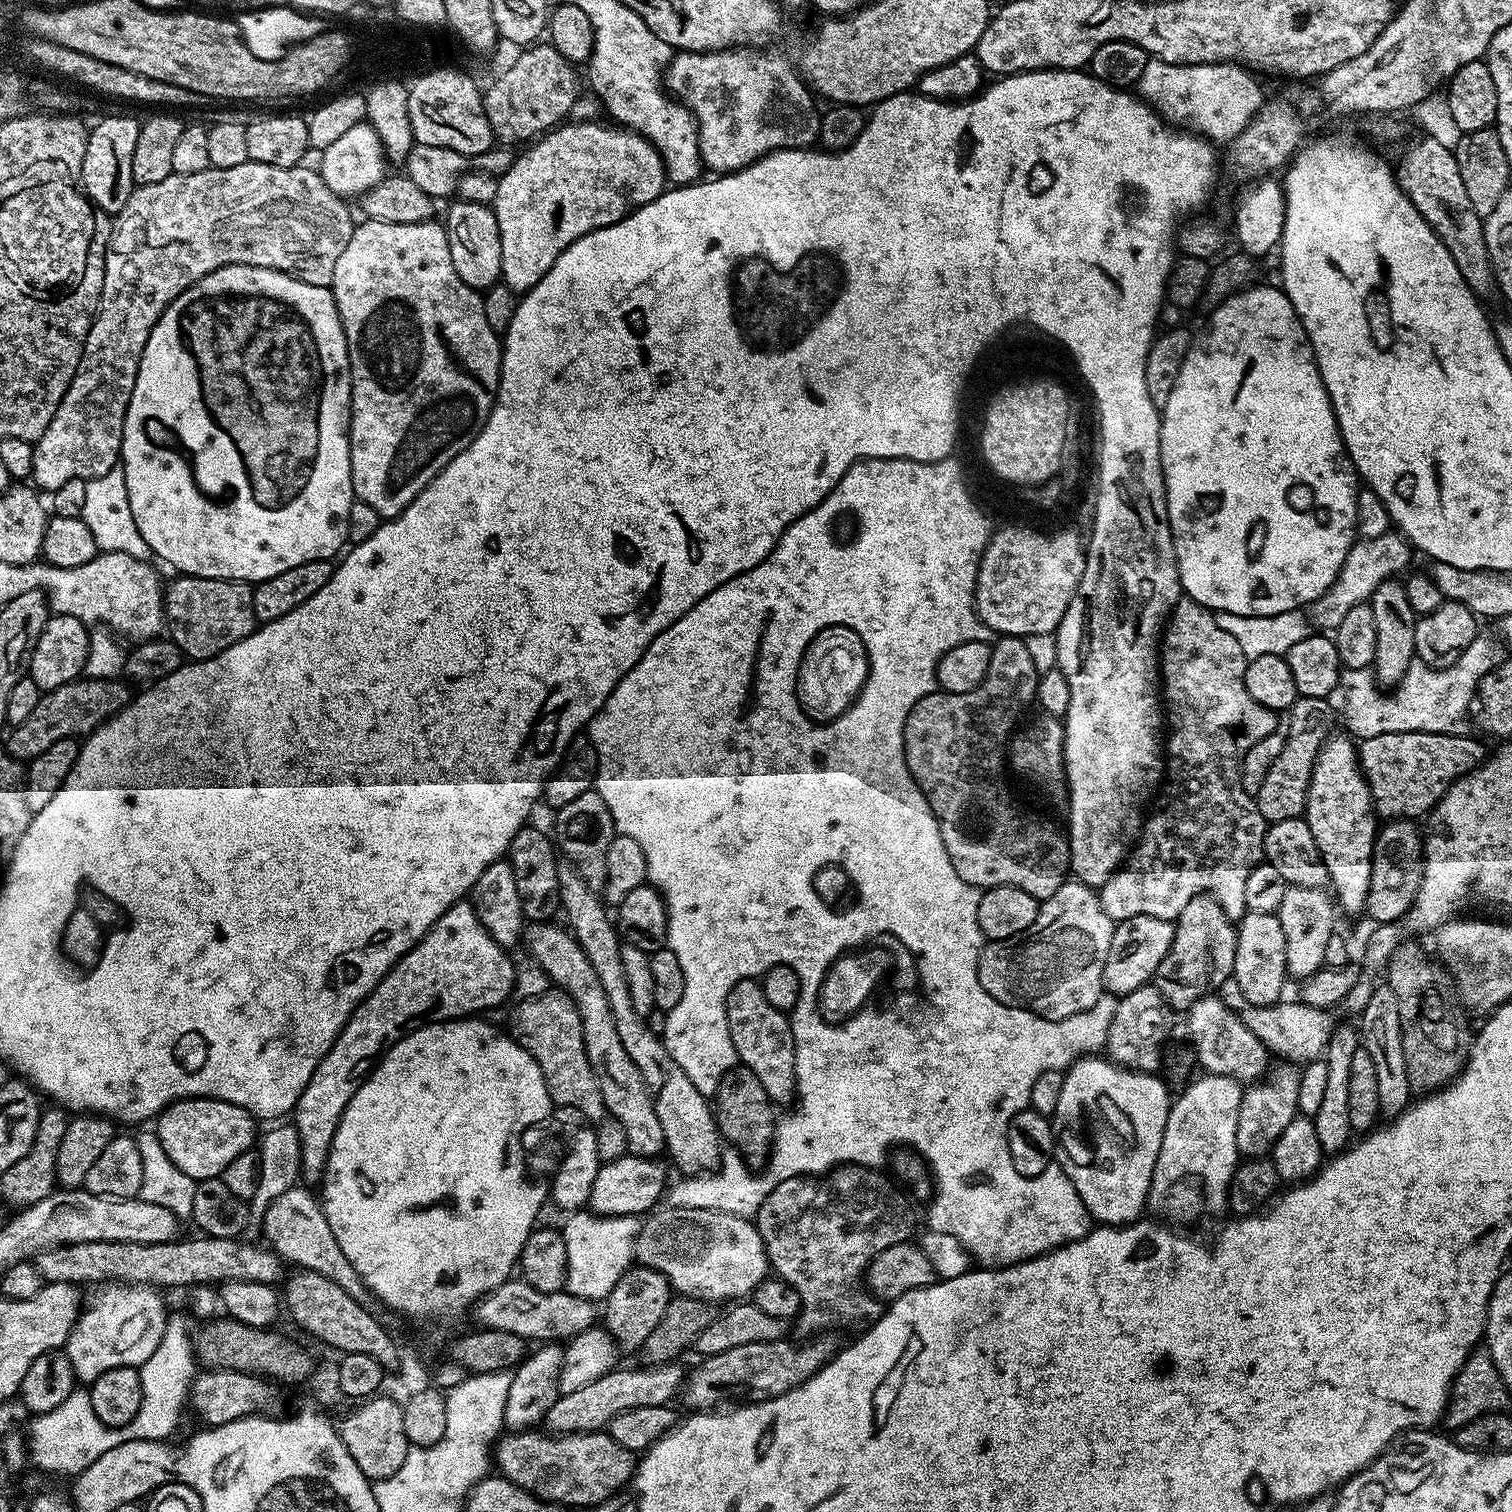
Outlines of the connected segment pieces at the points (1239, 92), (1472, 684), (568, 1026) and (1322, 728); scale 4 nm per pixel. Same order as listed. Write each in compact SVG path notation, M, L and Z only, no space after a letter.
M1152 58L1142 70L1138 92L1144 103L1152 105L1167 123L1211 140L1213 145L1227 146L1250 126L1266 103L1259 82L1251 75L1255 76L1235 62L1171 64Z
M1484 634L1479 635L1448 668L1434 669L1420 658L1413 657L1406 674L1388 697L1376 692L1373 669L1344 668L1340 674L1340 690L1344 692L1345 731L1360 742L1386 733L1469 735L1472 729L1468 723L1461 721L1475 701L1481 678L1492 672L1504 658L1501 645L1494 642L1490 642Z
M549 990L530 1000L521 1000L516 1006L510 1035L538 1062L553 1105L582 1110L589 1122L603 1118L606 1109L602 1090L586 1054L582 1018L576 1003L563 990Z
M1299 695L1296 697L1294 706L1288 709L1286 746L1282 746L1282 754L1274 758L1274 766L1270 766L1262 782L1262 790L1254 796L1258 810L1264 815L1265 821L1295 820L1305 811L1308 802L1308 787L1316 759L1322 746L1334 732L1332 708L1328 703L1329 701L1325 698Z

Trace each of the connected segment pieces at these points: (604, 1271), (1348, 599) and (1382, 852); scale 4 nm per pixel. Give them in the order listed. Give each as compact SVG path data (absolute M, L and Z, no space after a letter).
M588 1210L573 1212L562 1225L568 1259L568 1287L570 1294L593 1302L607 1301L610 1290L618 1286L622 1274L634 1260L636 1236L641 1221L632 1214L593 1214Z
M1389 530L1380 538L1373 540L1357 539L1346 554L1346 562L1342 566L1340 577L1310 606L1311 619L1315 623L1317 620L1324 627L1321 629L1336 629L1342 618L1346 618L1346 614L1354 610L1354 606L1371 601L1374 590L1378 590L1378 586L1382 586L1384 580L1399 577L1401 575L1399 572L1411 562L1412 556L1414 557L1412 545L1395 530Z
M1392 818L1379 829L1372 847L1370 888L1366 894L1364 912L1377 925L1403 921L1418 894L1420 875L1424 872L1424 841L1422 832L1408 818Z

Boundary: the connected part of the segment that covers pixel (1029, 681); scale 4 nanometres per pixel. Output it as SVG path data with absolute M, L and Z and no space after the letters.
M1000 636L997 641L992 644L986 678L974 690L966 690L962 694L937 690L912 707L904 727L904 757L914 782L922 790L938 822L946 854L950 854L950 862L954 862L958 878L981 890L1003 884L1014 886L1018 890L1026 890L1026 894L1030 894L1037 902L1043 902L1050 898L1050 894L1054 894L1054 890L1058 890L1058 886L1064 884L1069 875L1068 838L1048 820L1023 816L1016 809L1012 792L1004 781L1006 749L1017 727L1016 719L1020 712L1033 707L1040 672L1028 649L1027 639Z

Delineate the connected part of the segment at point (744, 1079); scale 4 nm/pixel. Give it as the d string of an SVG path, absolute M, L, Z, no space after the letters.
M743 1066L731 1068L722 1078L718 1090L714 1093L714 1115L716 1117L716 1128L721 1137L733 1144L735 1151L749 1165L763 1165L772 1151L772 1139L776 1136L776 1125L778 1123L777 1109L772 1100L758 1082L758 1074L754 1070Z

